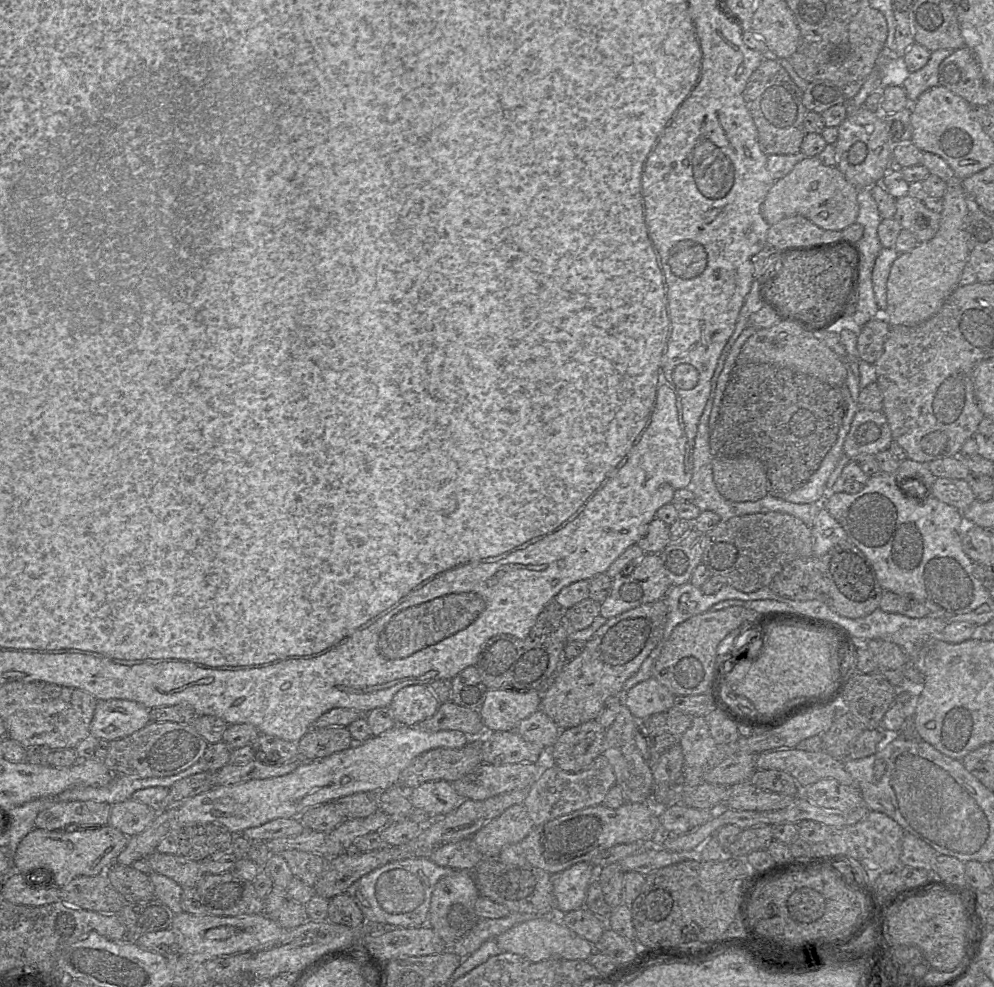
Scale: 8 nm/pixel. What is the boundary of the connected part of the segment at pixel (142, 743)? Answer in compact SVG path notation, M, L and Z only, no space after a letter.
M152 722L124 738L111 741L110 751L103 763L114 774L141 778L167 777L186 770L197 763L209 743L194 725L177 722Z

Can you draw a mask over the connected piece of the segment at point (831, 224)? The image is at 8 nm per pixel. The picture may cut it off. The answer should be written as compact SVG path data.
M803 157L784 177L776 180L761 205L769 225L783 218L801 215L824 230L840 230L856 222L858 189L850 184L836 166L826 166L817 157Z

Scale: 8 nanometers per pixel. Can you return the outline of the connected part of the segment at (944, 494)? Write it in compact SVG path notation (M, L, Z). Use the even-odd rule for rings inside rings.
M936 478L930 495L961 512L976 500L968 482L963 479Z

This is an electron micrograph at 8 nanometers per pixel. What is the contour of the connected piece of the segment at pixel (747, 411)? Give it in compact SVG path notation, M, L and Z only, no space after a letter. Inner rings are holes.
M737 363L724 391L718 418L710 435L711 453L714 458L727 456L752 456L757 458L765 467L767 494L784 499L788 494L803 487L817 471L824 457L837 440L844 414L844 401L838 386L831 386L821 382L816 377L786 367L771 364Z

